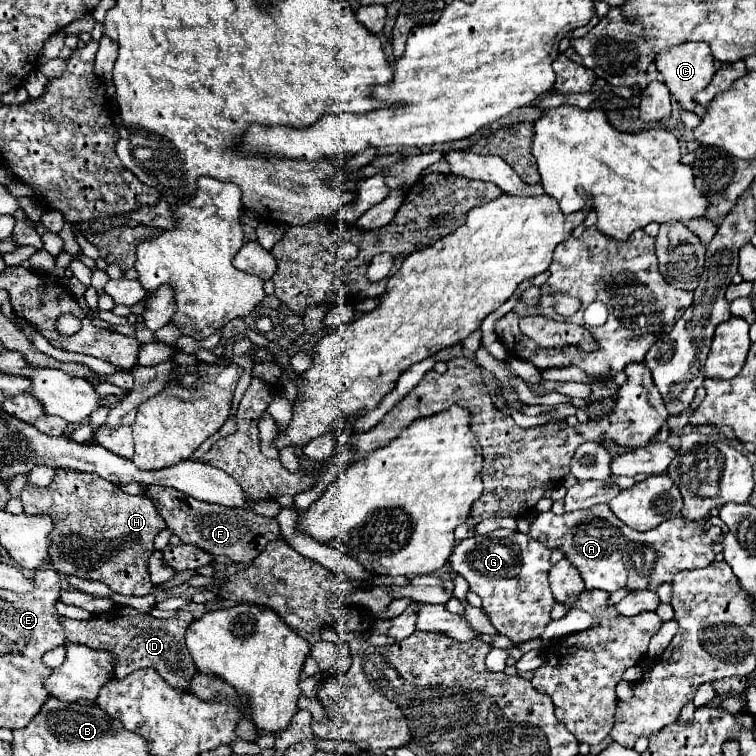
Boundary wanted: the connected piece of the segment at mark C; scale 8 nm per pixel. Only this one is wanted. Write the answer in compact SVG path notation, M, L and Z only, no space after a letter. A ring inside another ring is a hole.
M683 43L683 45L675 45L671 49L663 49L663 53L659 53L659 57L655 57L655 65L657 65L659 73L665 77L665 85L669 87L671 95L687 111L695 109L693 95L699 93L701 89L705 89L709 85L711 77L715 75L715 59L711 57L711 51L705 43Z

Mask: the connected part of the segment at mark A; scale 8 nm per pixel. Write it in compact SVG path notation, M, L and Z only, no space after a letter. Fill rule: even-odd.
M595 505L591 509L563 513L563 515L555 515L549 511L549 513L539 513L535 517L535 521L531 523L529 535L533 539L541 541L549 549L563 551L563 555L571 561L571 565L575 565L575 569L579 569L579 575L585 581L587 591L591 591L591 589L601 589L607 593L613 593L619 589L657 591L659 585L671 583L675 573L679 573L683 569L691 569L691 567L707 567L715 561L715 553L713 553L715 541L711 539L711 533L703 529L703 523L687 521L681 515L677 515L675 519L663 521L659 527L655 527L651 531L641 533L641 531L627 527L621 519L617 519L615 513L609 509L609 505Z

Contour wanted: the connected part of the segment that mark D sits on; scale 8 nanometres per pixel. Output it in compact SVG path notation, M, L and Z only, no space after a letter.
M115 605L111 611L93 615L89 621L63 619L67 641L81 643L91 649L105 649L115 653L115 679L123 679L139 667L155 669L171 687L189 691L189 679L195 673L193 659L185 647L185 629L193 621L189 611L179 611L171 619L155 619L149 613L139 613L131 607Z

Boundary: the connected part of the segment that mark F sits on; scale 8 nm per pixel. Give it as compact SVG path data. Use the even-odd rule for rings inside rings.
M143 485L143 495L147 495L159 515L165 519L167 529L181 539L181 543L197 545L199 549L207 551L213 557L229 557L235 563L249 565L269 541L279 539L279 523L271 517L257 515L247 509L231 509L223 505L213 505L205 501L197 501L187 493L181 493L171 487L159 487L159 485Z

